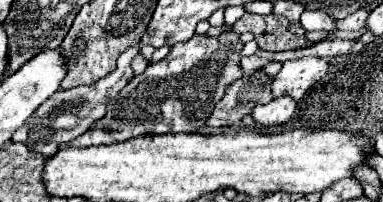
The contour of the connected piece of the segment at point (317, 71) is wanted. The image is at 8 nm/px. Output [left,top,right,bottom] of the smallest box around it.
[271,56,329,102]

